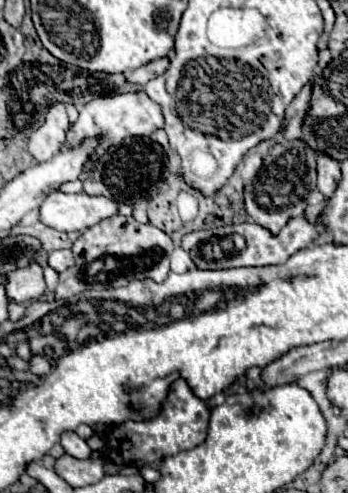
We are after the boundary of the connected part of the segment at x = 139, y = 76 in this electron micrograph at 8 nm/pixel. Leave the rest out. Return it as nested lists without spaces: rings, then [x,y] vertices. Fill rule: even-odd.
[[[163,56],[163,58],[157,58],[157,60],[153,60],[153,62],[147,62],[145,66],[133,70],[131,74],[127,74],[127,80],[133,82],[133,84],[141,84],[141,86],[145,86],[149,80],[153,80],[153,78],[161,76],[163,72],[167,72],[169,62],[171,62],[169,56]]]

